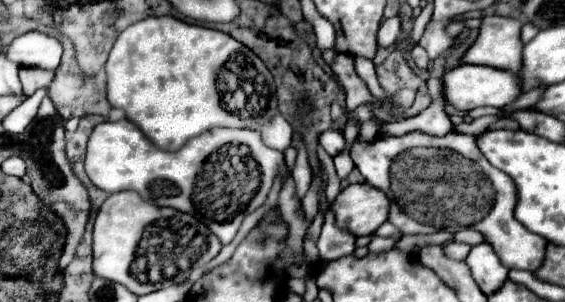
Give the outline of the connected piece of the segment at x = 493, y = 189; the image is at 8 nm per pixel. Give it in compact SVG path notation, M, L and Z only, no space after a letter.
M408 132L404 136L390 136L380 138L370 144L360 144L358 140L352 146L350 152L356 168L366 178L366 182L378 190L382 190L390 204L390 216L396 224L396 228L402 234L414 234L422 232L422 226L432 226L436 230L456 232L462 228L474 228L484 236L484 240L494 248L500 262L506 264L506 268L536 272L544 264L546 256L546 240L542 236L528 232L516 218L514 208L518 202L516 186L510 180L510 176L502 174L498 168L494 168L484 154L476 146L476 136L468 134L446 134L446 136L430 136L422 132Z

